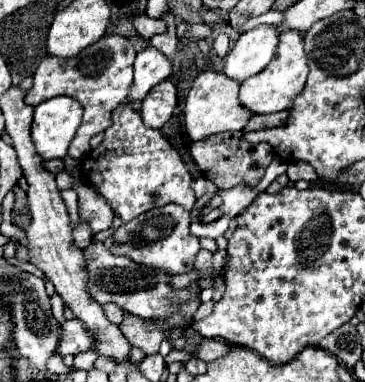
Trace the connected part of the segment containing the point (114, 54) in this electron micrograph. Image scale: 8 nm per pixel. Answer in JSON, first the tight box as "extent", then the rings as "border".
{"extent":[26,34,136,160],"border":[[[110,34],[94,42],[92,46],[84,48],[74,58],[58,58],[58,56],[44,56],[40,66],[34,74],[34,86],[26,94],[26,102],[32,106],[38,106],[40,102],[54,98],[54,96],[72,96],[82,102],[84,106],[84,122],[78,130],[76,138],[72,140],[72,146],[68,154],[76,160],[84,158],[90,152],[90,138],[98,132],[104,132],[112,124],[112,110],[122,104],[128,96],[128,90],[132,86],[132,64],[136,58],[136,50],[130,44],[128,38],[120,34]]]}

